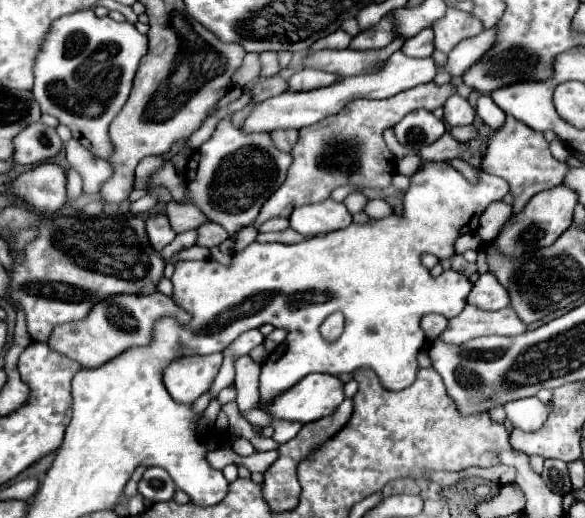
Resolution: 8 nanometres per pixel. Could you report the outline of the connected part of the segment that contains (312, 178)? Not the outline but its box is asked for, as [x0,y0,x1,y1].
[255,82,455,230]

